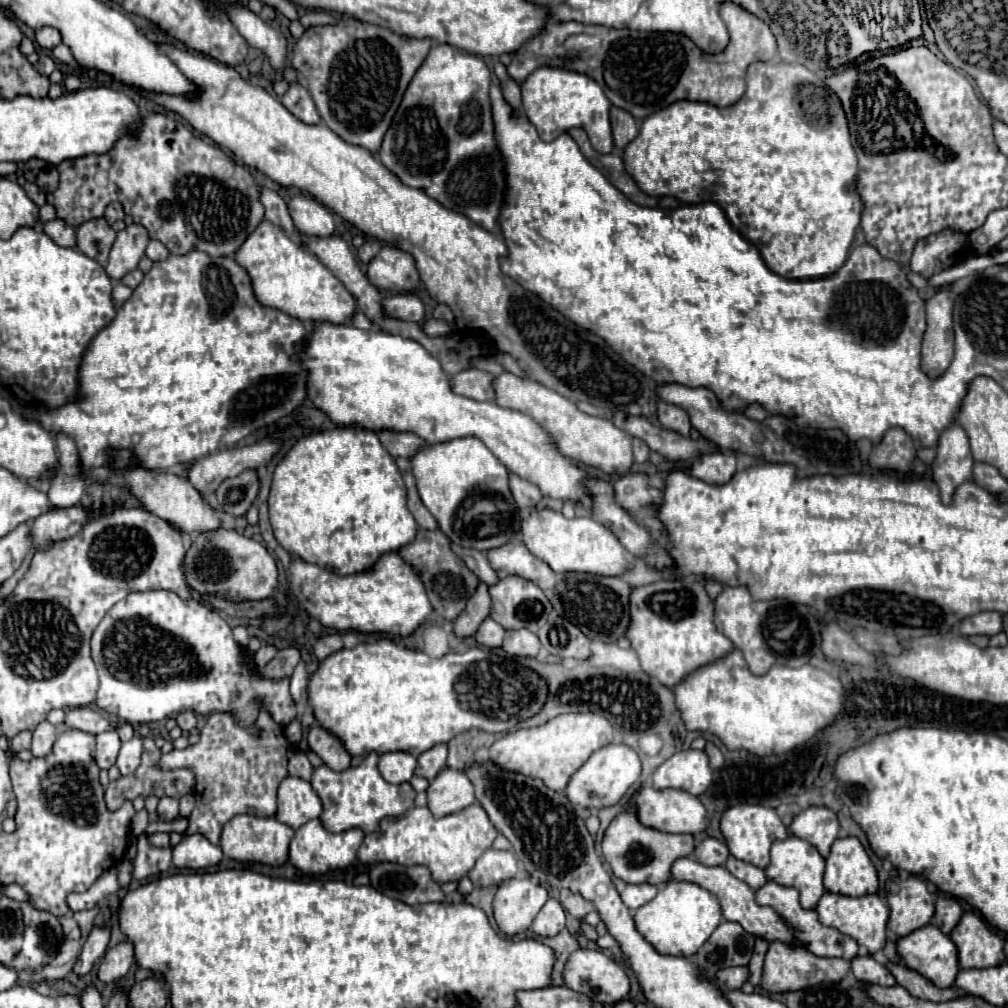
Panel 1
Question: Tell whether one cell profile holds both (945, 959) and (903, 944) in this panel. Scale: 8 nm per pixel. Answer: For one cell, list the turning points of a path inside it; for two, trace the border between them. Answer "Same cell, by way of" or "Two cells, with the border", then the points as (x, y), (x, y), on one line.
Same cell, by way of (937, 949), (930, 955)

